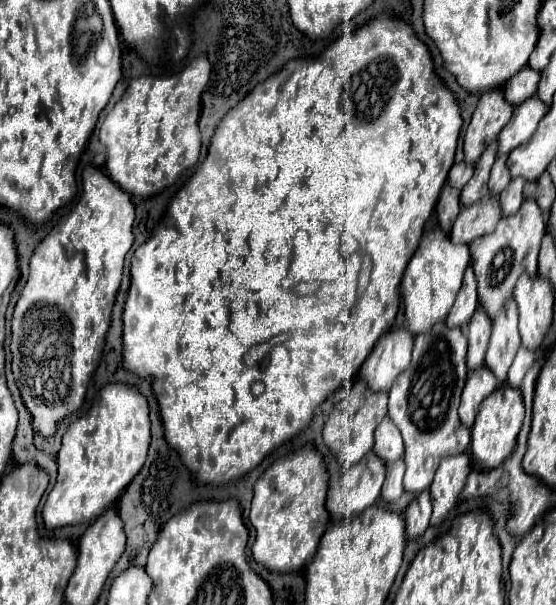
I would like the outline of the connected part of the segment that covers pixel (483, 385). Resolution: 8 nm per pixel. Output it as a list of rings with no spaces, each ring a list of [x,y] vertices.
[[[482,367],[468,375],[466,387],[462,391],[462,403],[460,403],[460,419],[466,427],[472,427],[472,421],[476,419],[476,409],[496,387],[498,381],[488,367]]]

